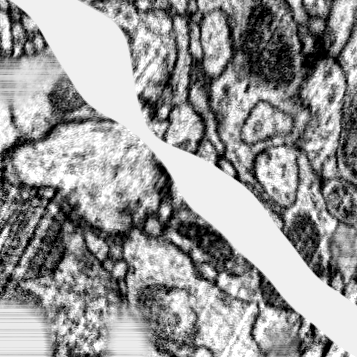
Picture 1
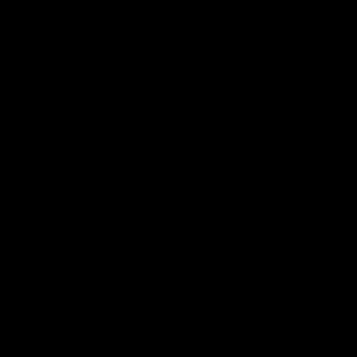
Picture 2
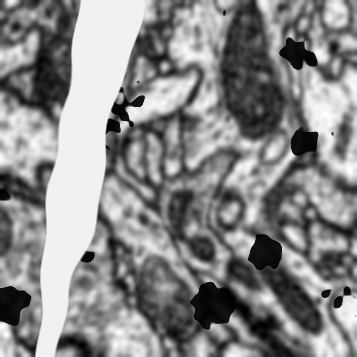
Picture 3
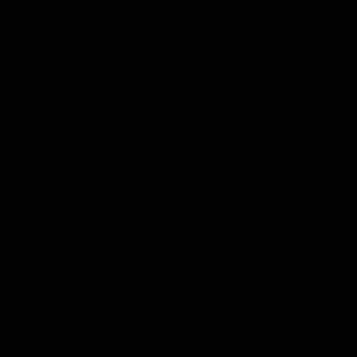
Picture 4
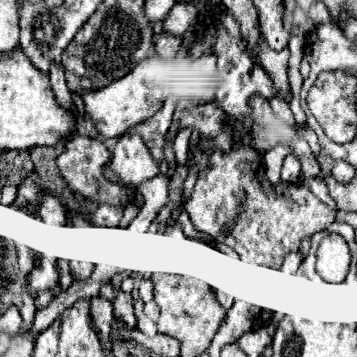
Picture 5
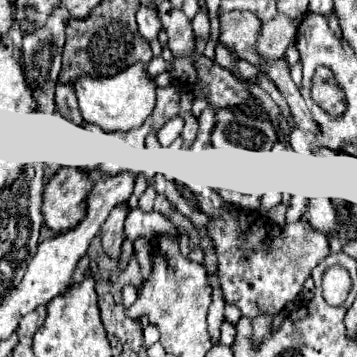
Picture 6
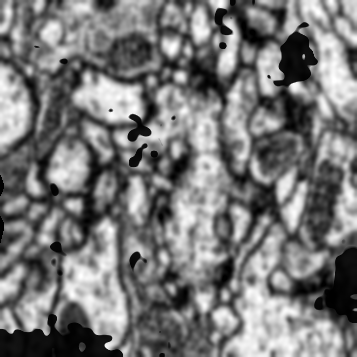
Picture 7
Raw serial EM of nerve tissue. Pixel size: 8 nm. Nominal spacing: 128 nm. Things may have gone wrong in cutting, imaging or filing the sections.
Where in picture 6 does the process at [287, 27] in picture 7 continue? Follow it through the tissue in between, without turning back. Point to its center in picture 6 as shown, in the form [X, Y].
[290, 0]

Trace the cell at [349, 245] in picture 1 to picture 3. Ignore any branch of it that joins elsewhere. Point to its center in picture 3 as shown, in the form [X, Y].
[326, 239]

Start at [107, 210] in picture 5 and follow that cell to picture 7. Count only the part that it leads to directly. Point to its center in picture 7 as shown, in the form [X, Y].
[140, 208]

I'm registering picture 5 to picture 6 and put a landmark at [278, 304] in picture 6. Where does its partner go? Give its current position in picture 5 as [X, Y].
[282, 265]

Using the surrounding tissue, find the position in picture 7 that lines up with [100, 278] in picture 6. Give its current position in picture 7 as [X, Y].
[117, 245]

